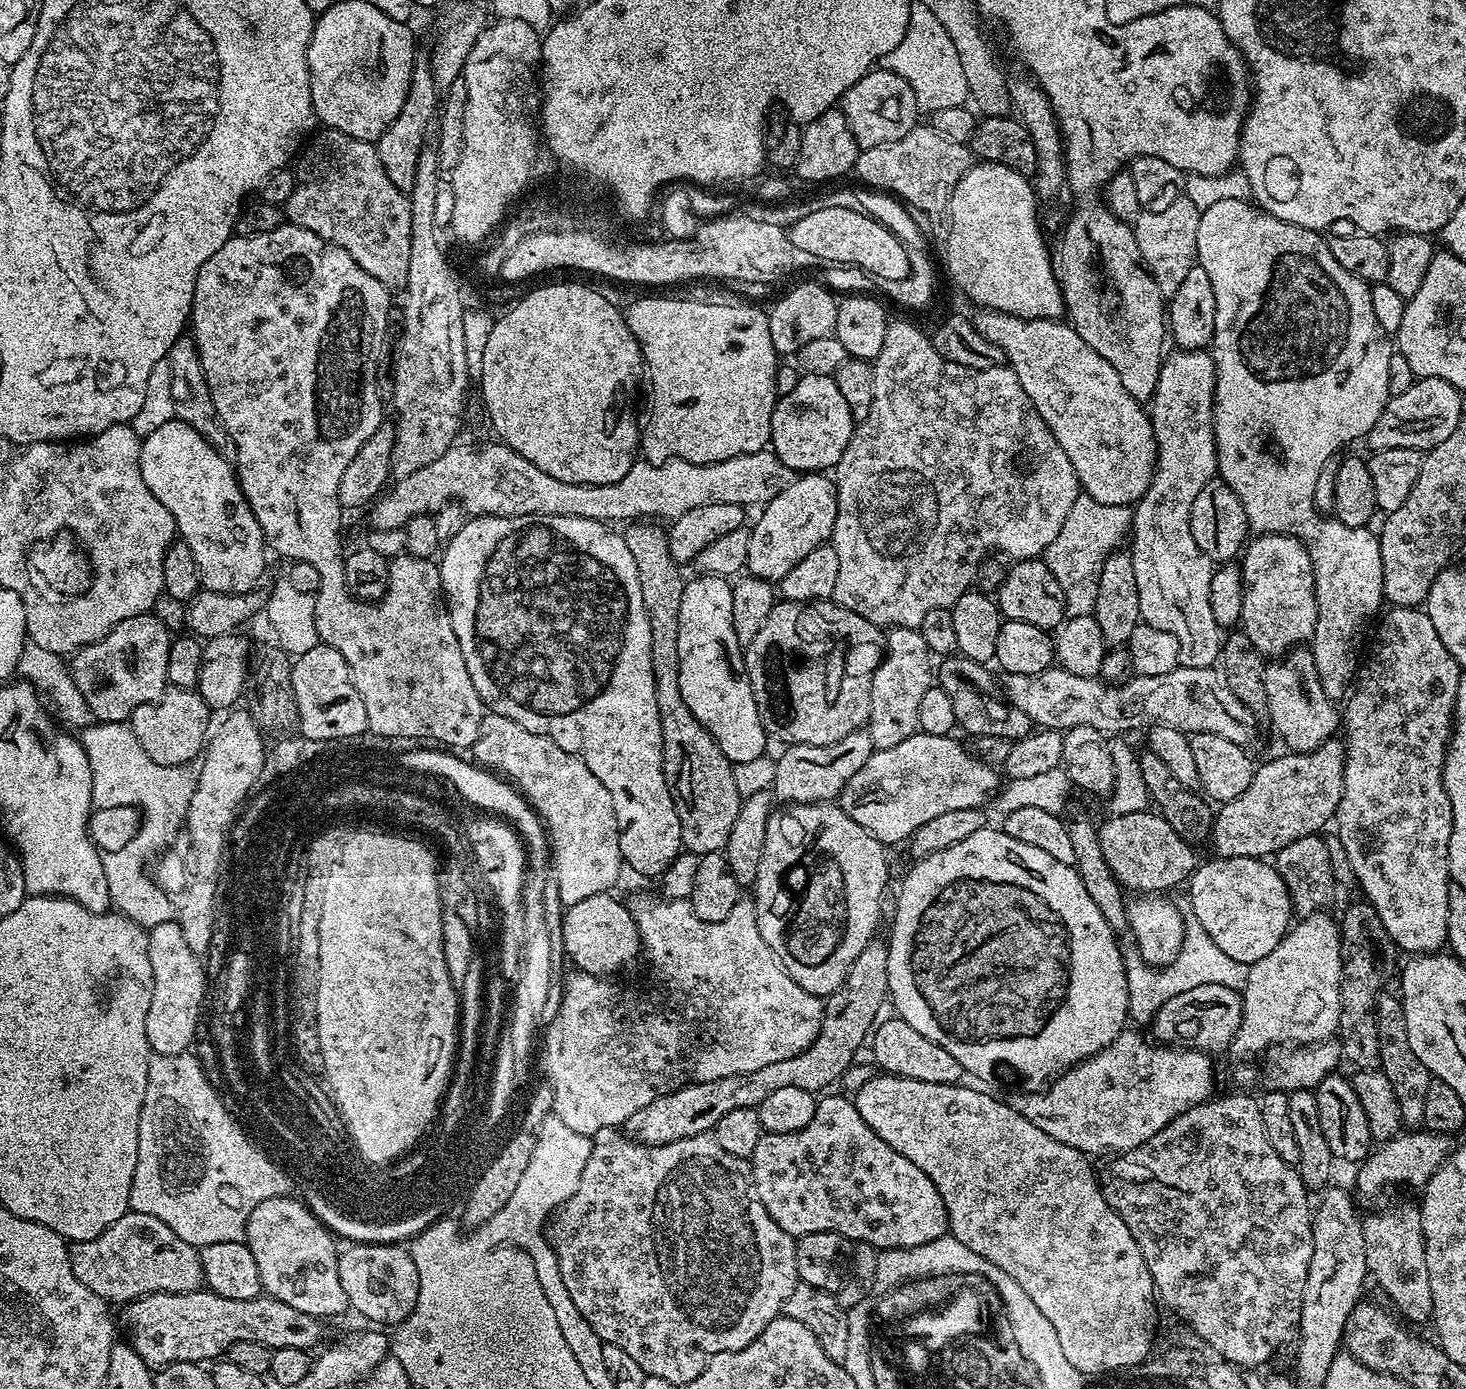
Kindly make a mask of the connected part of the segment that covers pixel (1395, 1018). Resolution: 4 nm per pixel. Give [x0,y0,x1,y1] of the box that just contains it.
[1376,995,1434,1130]

